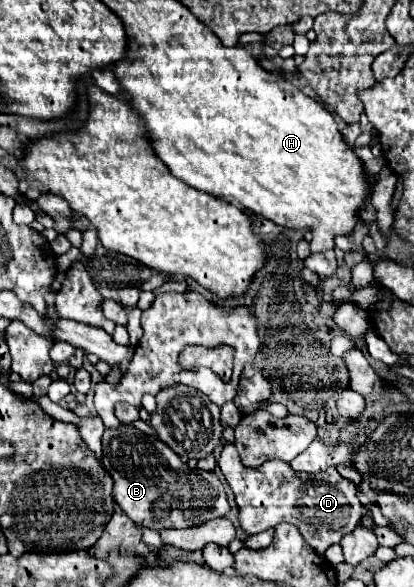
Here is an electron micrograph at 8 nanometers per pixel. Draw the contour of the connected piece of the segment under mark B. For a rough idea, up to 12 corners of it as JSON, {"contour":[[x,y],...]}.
{"contour":[[131,425],[105,429],[101,465],[139,527],[229,513],[219,479]]}

